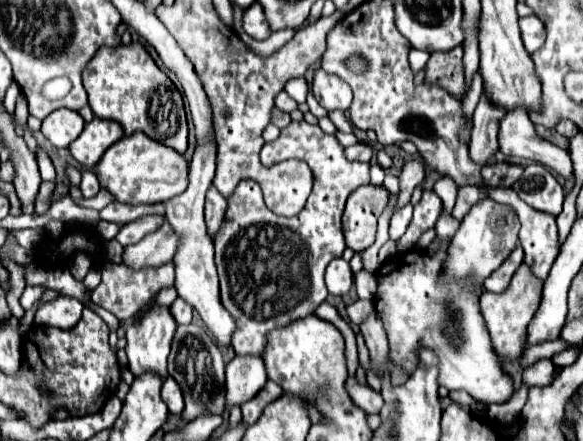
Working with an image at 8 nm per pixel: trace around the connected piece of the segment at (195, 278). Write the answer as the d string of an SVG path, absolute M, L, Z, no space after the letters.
M209 141L195 149L193 161L189 165L189 185L181 195L177 195L165 203L165 217L167 217L169 225L173 227L173 231L181 239L179 249L173 257L175 273L177 273L175 289L181 299L185 299L189 305L193 305L199 311L205 325L215 335L217 343L229 345L235 323L233 323L233 317L225 311L225 307L221 307L221 301L219 301L219 279L217 279L217 269L215 269L215 261L213 261L213 239L209 237L205 219L203 219L205 193L215 175L215 151L217 151L215 141Z

